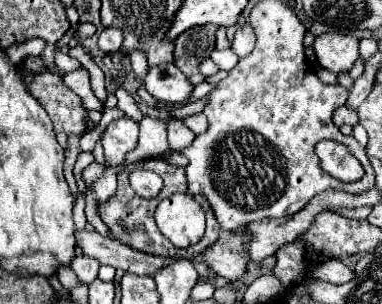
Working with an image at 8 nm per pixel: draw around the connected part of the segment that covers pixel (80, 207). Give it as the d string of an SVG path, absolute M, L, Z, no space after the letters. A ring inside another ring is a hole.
M81 192L77 193L77 197L75 197L75 205L73 208L73 220L76 231L82 231L85 229L85 225L87 222L84 211L85 205L86 202L84 199L84 194Z

